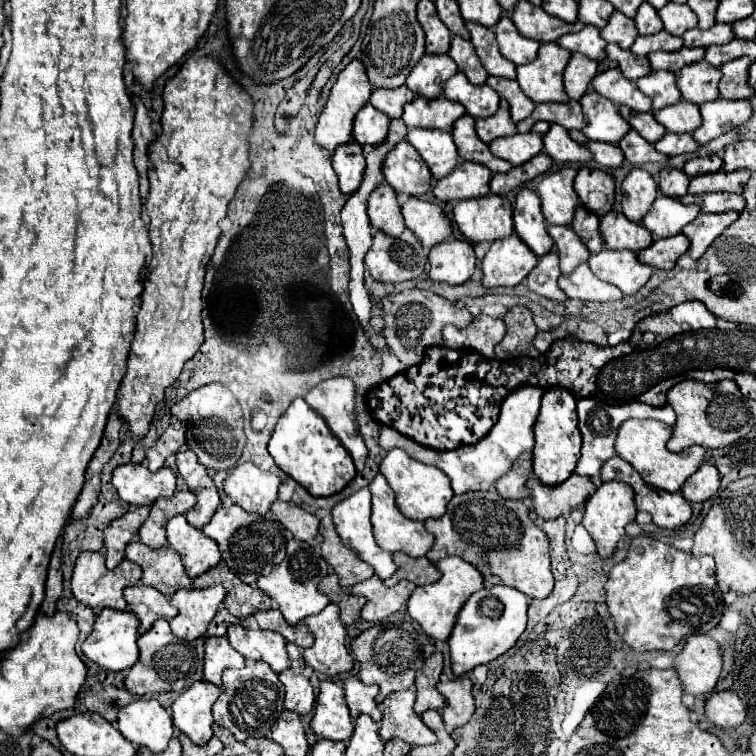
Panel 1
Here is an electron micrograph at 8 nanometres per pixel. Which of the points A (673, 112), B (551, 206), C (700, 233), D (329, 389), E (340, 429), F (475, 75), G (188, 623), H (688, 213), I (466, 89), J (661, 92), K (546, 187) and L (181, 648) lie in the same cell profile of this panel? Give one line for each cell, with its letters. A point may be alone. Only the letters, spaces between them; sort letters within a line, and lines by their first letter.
A
B K
C
D E
F
G
H
I
J
L

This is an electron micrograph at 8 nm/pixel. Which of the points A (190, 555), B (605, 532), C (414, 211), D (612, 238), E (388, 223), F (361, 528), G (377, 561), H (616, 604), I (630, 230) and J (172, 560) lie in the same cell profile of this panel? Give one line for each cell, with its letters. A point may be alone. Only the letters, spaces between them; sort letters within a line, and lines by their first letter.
A
B
C
D I
E
F G
H
J

